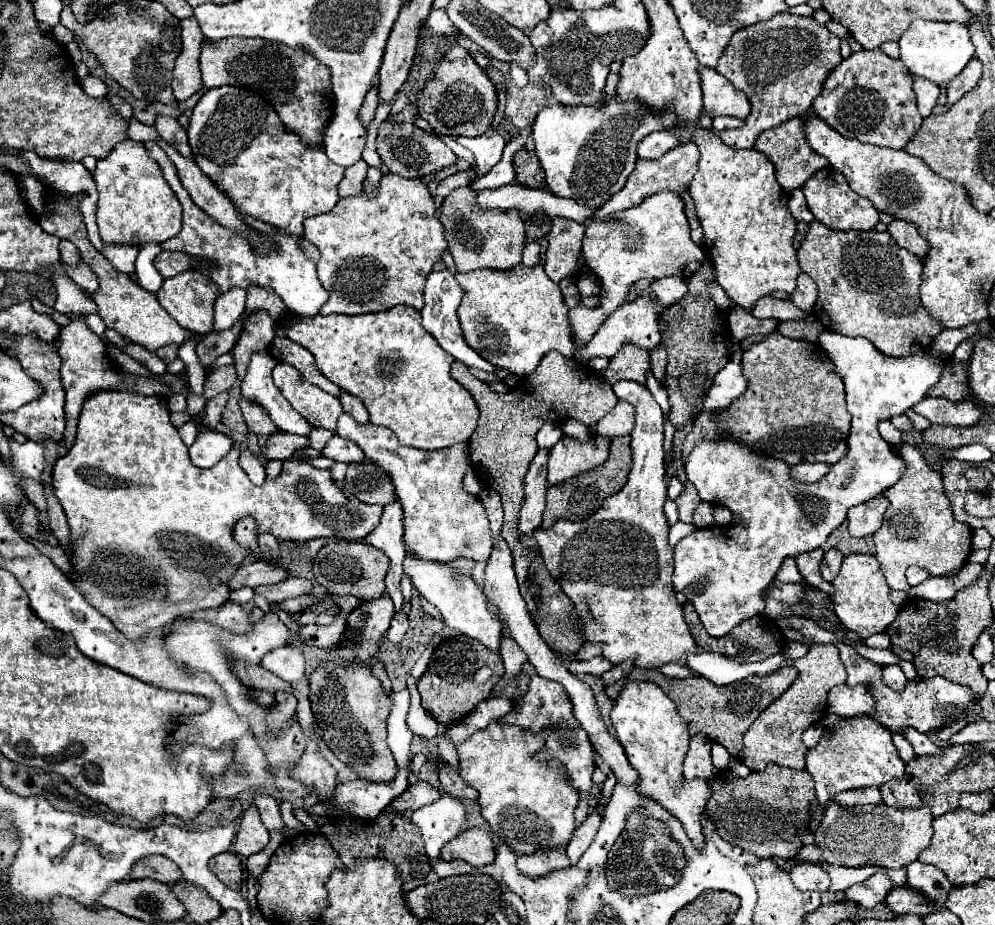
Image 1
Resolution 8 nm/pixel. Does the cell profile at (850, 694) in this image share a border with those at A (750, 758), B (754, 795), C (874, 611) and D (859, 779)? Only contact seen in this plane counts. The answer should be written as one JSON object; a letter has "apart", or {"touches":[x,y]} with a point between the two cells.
{"A":{"touches":[828,692]},"B":"apart","C":"apart","D":{"touches":[857,714]}}

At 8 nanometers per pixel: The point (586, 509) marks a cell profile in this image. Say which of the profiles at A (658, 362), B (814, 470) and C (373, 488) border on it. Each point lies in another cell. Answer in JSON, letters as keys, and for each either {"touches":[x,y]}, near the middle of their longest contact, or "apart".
{"A":"apart","B":"apart","C":"apart"}

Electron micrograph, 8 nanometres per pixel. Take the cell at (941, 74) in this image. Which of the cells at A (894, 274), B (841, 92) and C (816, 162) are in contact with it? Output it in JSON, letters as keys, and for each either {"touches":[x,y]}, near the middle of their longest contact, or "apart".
{"A":"apart","B":{"touches":[906,67]},"C":"apart"}

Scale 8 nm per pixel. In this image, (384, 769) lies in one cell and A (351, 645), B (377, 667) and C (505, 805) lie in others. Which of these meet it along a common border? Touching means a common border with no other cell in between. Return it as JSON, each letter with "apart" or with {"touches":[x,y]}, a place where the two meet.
{"A":{"touches":[350,661]},"B":{"touches":[377,679]},"C":"apart"}

